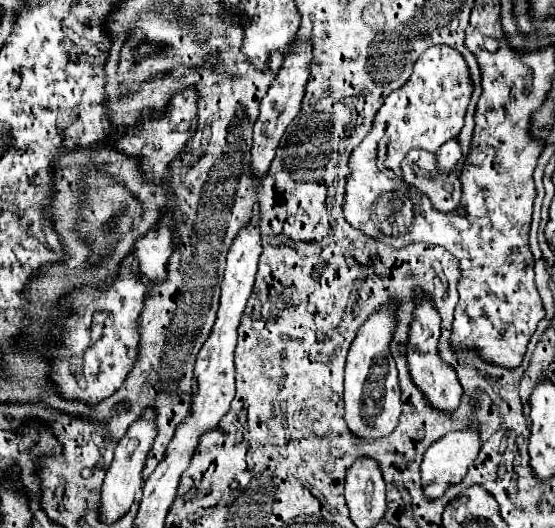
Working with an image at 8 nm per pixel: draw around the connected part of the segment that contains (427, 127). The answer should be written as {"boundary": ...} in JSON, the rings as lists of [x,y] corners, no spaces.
{"boundary":[[[439,44],[427,48],[419,56],[419,60],[413,66],[411,78],[385,98],[383,106],[375,116],[369,136],[353,150],[349,158],[349,178],[345,184],[343,216],[355,230],[361,230],[365,236],[371,236],[373,240],[385,242],[393,248],[405,246],[401,238],[385,240],[385,236],[381,236],[381,232],[377,230],[377,224],[371,214],[371,204],[381,194],[381,166],[395,166],[381,160],[391,160],[391,156],[395,160],[395,156],[399,156],[402,162],[407,152],[413,148],[435,152],[441,144],[445,144],[445,140],[457,138],[457,134],[463,128],[463,118],[471,94],[473,80],[469,66],[455,48]]]}

